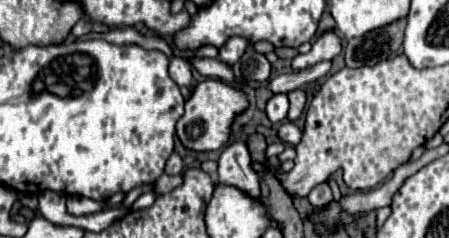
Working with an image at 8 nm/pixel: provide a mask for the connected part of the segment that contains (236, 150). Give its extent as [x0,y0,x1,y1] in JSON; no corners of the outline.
[218,143,260,199]

